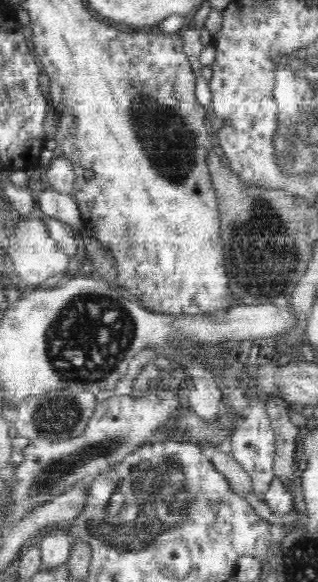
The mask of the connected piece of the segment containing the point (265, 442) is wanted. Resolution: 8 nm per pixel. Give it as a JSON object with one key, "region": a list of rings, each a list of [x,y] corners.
{"region":[[[251,397],[249,404],[245,420],[237,426],[231,438],[228,438],[226,448],[251,475],[251,490],[255,492],[258,499],[264,501],[265,492],[271,488],[271,484],[273,484],[276,476],[274,471],[274,456],[276,453],[274,434],[266,412],[266,400]]]}

